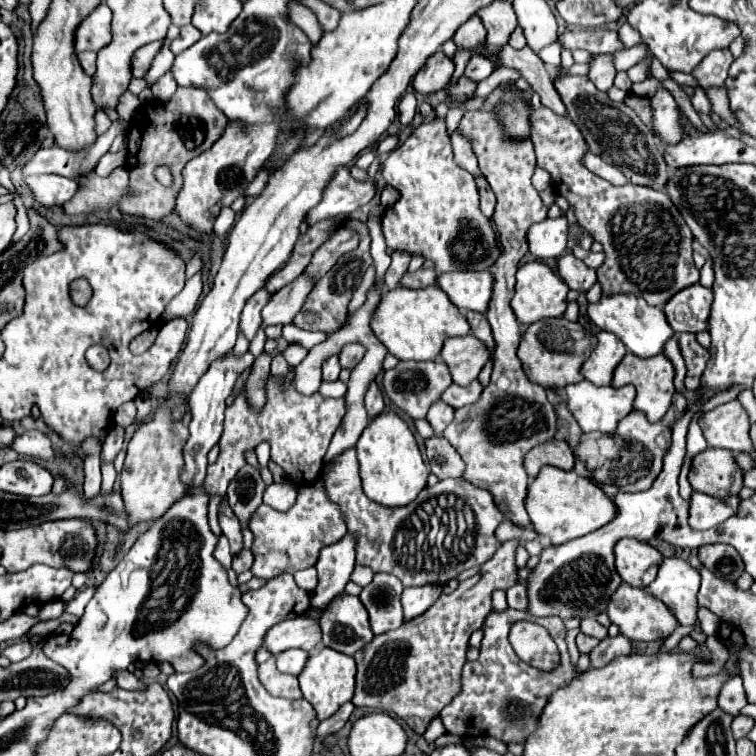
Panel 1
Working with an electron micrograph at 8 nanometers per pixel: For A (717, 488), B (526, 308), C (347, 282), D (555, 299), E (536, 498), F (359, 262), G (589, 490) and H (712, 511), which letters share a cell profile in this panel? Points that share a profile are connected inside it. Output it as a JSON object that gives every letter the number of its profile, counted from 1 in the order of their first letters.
{"A":1,"B":2,"C":3,"D":2,"E":4,"F":3,"G":4,"H":5}

